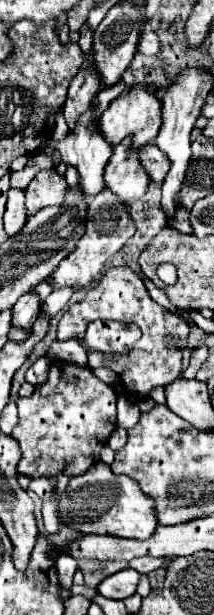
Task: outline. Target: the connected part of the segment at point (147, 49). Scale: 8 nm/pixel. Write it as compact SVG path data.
M147 30L141 34L141 44L139 44L141 54L157 54L159 52L159 38L153 30Z

